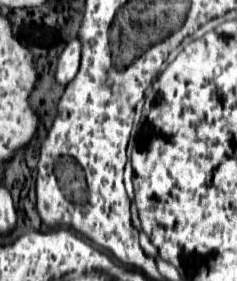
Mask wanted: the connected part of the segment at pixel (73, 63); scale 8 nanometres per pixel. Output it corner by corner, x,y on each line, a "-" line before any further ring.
73,39
65,49
63,53
59,55
59,61
57,61
57,71
55,71
55,81
57,85
65,87
77,73
79,69
79,59
81,59
81,45
77,39

